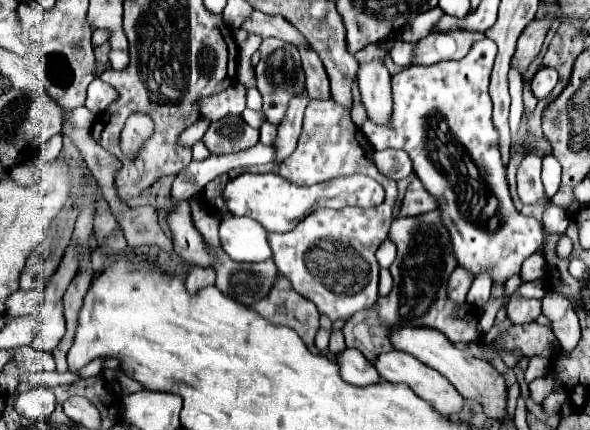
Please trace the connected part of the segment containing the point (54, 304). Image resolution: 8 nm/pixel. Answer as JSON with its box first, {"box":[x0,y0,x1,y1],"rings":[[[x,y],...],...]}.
{"box":[34,247,76,351],"rings":[[[68,247],[58,271],[50,277],[50,281],[44,287],[44,303],[38,313],[42,325],[34,339],[34,347],[38,351],[52,351],[66,333],[62,295],[68,283],[72,281],[74,273],[76,273],[76,259],[74,259],[74,251]]]}

